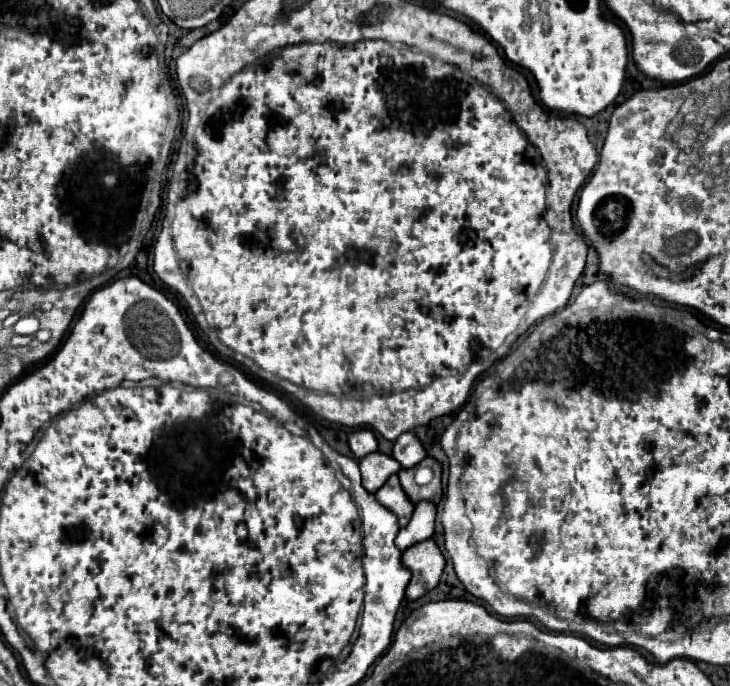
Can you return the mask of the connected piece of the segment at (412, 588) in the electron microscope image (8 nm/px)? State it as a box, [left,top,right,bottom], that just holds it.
[401,539,445,601]

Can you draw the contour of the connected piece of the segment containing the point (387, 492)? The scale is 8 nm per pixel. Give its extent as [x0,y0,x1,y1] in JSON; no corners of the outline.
[375,475,415,527]

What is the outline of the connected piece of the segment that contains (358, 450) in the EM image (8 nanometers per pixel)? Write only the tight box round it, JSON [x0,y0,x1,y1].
[349,429,377,459]

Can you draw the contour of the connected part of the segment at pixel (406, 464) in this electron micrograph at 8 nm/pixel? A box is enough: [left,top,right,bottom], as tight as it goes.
[393,431,425,469]

